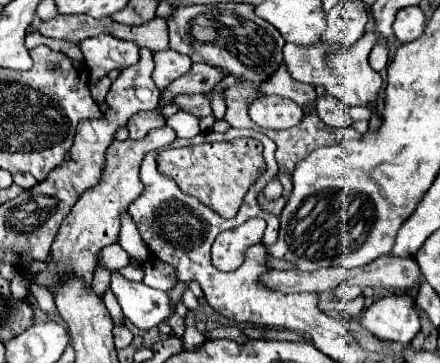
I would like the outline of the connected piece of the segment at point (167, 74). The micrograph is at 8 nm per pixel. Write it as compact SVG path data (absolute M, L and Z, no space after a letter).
M161 50L161 52L155 52L153 54L153 60L155 60L155 70L153 70L153 82L155 86L161 90L165 88L165 84L177 80L179 76L187 74L189 68L191 68L191 60L189 56L185 54L177 54L173 50Z

